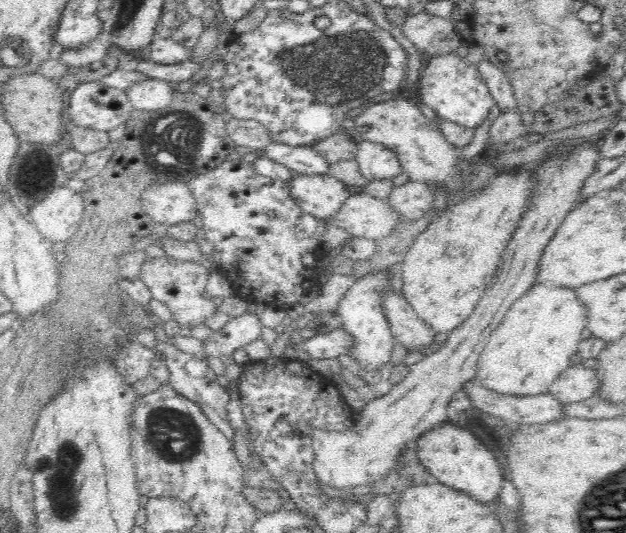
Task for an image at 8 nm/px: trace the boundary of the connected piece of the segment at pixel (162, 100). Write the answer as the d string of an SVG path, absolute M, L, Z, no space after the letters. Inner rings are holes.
M148 78L130 87L125 94L135 108L135 114L142 111L157 111L167 108L173 100L174 90L166 81Z

